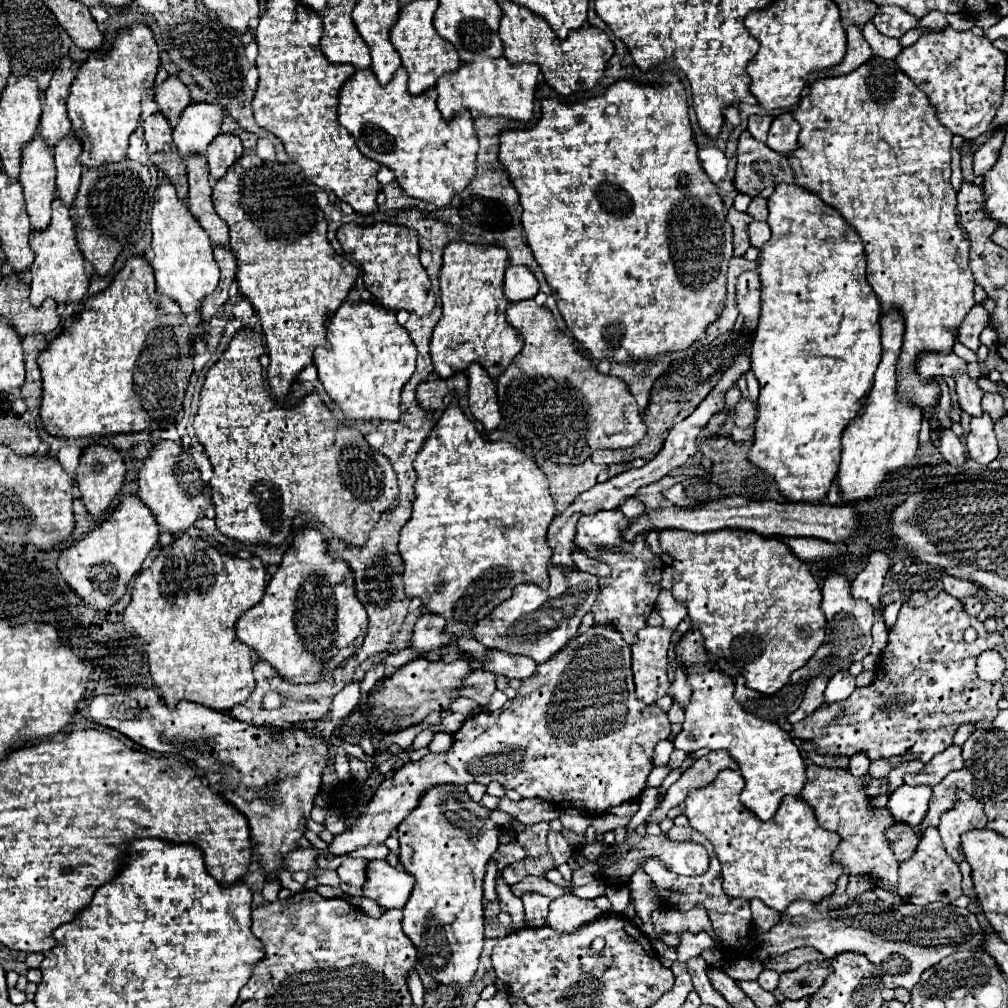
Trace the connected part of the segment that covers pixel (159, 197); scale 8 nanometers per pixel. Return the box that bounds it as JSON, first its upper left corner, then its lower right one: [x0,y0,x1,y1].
[152,180,220,316]

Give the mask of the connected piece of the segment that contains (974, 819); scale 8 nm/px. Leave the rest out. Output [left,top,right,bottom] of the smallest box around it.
[940,790,986,862]

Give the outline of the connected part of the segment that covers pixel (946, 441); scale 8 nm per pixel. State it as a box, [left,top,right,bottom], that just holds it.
[938,428,966,466]

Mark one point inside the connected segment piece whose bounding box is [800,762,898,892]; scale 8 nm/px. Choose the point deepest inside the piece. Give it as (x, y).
(839, 800)

